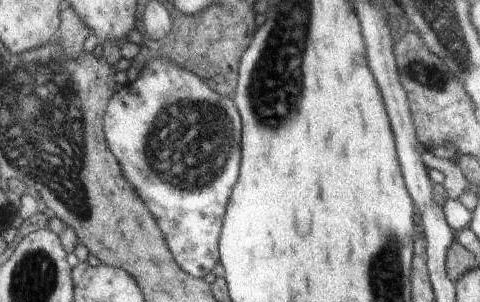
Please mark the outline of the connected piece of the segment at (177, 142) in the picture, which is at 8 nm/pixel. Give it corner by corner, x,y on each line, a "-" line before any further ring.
157,57
155,60
149,60
147,66
143,68
141,76
135,81
129,82
125,86
120,86
119,92
115,92
111,99
108,101
105,117
103,118
103,132
105,142
115,156
118,164
121,164
121,170
123,170
123,176
127,180
131,180
129,184
137,190
139,198
145,202
145,206
151,210
151,214
155,216
165,240
167,240
167,246
169,250
173,252
173,257
179,267
187,272
190,276
197,278
205,278
209,272
212,272
213,266
219,263
220,256
218,254
218,241
222,223
224,220
223,214
225,214
225,206
227,206
227,200
231,196
231,188
233,184
237,182
237,174
239,174
239,158
241,158
241,120
239,120
239,112
232,100
229,98
213,92
209,88
207,82
198,75
192,73
187,67
179,67
176,63
171,62
169,58

